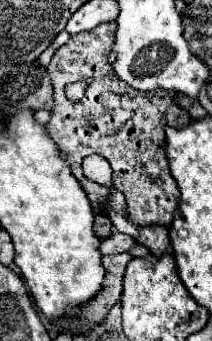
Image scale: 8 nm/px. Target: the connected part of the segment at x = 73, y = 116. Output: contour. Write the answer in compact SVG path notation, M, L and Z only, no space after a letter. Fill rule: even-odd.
M104 22L90 32L80 32L76 36L70 36L70 40L62 48L56 50L56 54L52 56L52 62L48 64L48 74L50 74L52 88L54 88L54 108L52 108L52 118L46 124L46 132L60 148L62 158L68 162L68 166L72 168L72 174L78 178L78 182L82 184L82 188L90 196L96 212L102 210L100 200L110 192L110 188L100 186L82 174L82 160L90 154L100 154L110 162L112 186L116 190L124 192L126 204L128 204L128 216L136 224L140 224L140 226L150 226L150 224L170 226L170 222L174 220L174 212L180 204L180 190L178 190L178 184L174 182L174 176L170 174L170 168L168 168L168 154L164 150L164 146L166 146L164 128L168 126L168 122L172 122L172 118L174 118L174 122L172 122L174 128L186 128L192 124L192 118L176 102L178 92L172 92L172 90L138 92L136 88L130 88L130 84L126 84L124 80L120 80L116 76L112 64L108 62L108 56L110 56L112 46L114 46L114 32L116 32L116 22ZM70 82L86 82L86 94L82 100L72 102L66 98L64 88Z

